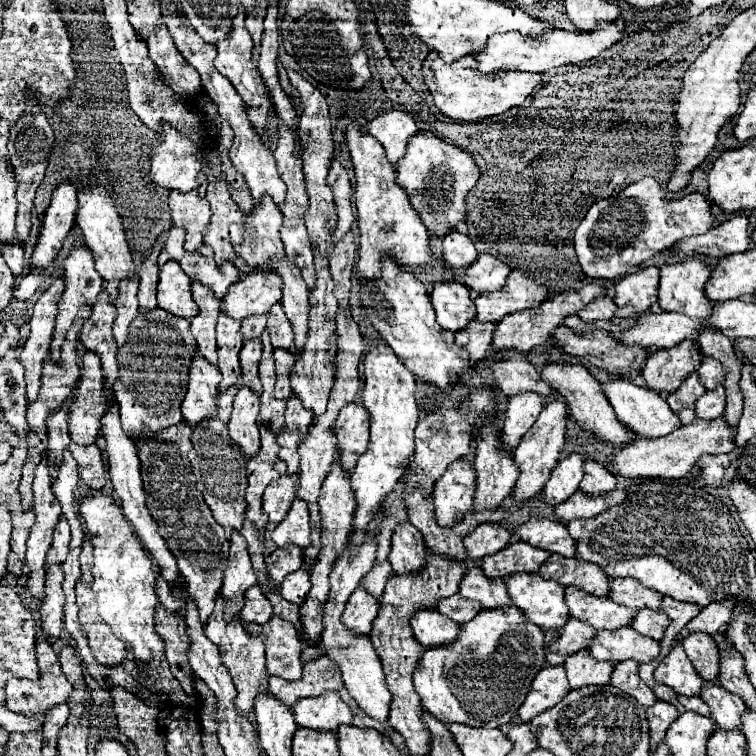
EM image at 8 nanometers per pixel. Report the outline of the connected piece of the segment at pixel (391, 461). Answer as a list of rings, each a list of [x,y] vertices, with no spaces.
[[[376,346],[364,358],[364,392],[362,404],[370,412],[370,444],[368,450],[358,458],[354,472],[350,474],[352,492],[356,496],[354,530],[350,536],[352,544],[362,544],[366,532],[370,530],[370,520],[384,496],[396,486],[396,482],[406,474],[410,458],[414,456],[414,428],[418,422],[418,404],[414,398],[416,380],[390,346]]]

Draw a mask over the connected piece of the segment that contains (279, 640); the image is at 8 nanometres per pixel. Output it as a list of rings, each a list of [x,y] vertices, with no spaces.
[[[272,616],[266,624],[244,624],[244,630],[250,636],[256,636],[266,646],[266,668],[270,676],[278,676],[284,680],[298,680],[302,672],[300,662],[300,638],[298,630],[292,622],[282,620],[280,616]]]

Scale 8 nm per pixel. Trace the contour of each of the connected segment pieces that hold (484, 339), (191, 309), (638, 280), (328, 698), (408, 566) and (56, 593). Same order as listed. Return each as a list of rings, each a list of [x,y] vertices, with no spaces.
[[[472,320],[468,328],[464,328],[464,332],[456,332],[456,344],[460,344],[468,352],[470,366],[476,366],[480,360],[486,358],[486,352],[494,336],[494,328],[496,324]]]
[[[174,260],[166,262],[160,268],[158,280],[158,306],[166,312],[174,312],[174,316],[194,318],[200,310],[192,300],[192,280],[182,272],[180,264]]]
[[[642,268],[624,276],[614,286],[614,302],[618,306],[616,316],[632,318],[646,312],[658,300],[658,268]]]
[[[326,692],[318,698],[304,698],[296,702],[294,720],[300,728],[336,732],[344,724],[352,724],[352,712],[342,702],[338,692]]]
[[[410,522],[400,524],[400,528],[392,534],[392,550],[390,564],[396,574],[420,572],[426,566],[426,546],[420,540],[420,532]]]
[[[52,566],[46,574],[46,596],[42,600],[42,630],[50,644],[60,638],[62,630],[62,608],[64,608],[64,592],[62,592],[62,572],[60,566]]]

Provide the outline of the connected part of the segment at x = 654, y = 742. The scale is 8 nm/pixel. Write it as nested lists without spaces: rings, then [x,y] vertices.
[[[658,700],[654,706],[646,710],[646,714],[650,722],[650,746],[654,750],[664,740],[668,726],[678,718],[678,710],[672,704],[664,704]]]

